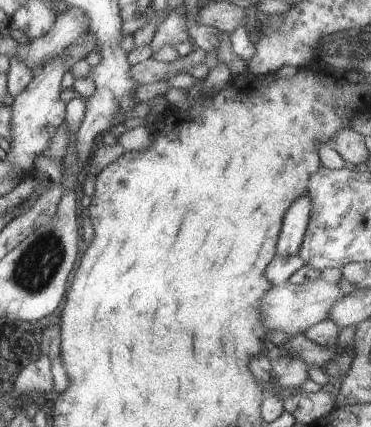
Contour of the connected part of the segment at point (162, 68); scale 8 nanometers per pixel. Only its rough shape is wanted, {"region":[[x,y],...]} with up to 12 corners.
{"region":[[194,48],[185,57],[165,63],[147,59],[133,65],[131,79],[141,84],[168,80],[205,62]]}

